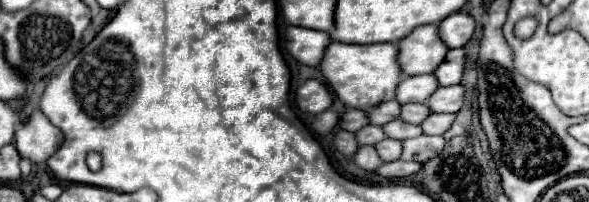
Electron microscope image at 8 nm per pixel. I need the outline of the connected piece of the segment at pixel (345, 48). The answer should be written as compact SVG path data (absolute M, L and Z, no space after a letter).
M331 42L321 58L319 70L335 96L349 108L359 108L363 112L373 106L391 100L395 94L395 86L401 80L401 70L397 66L397 46L395 44L343 44Z

